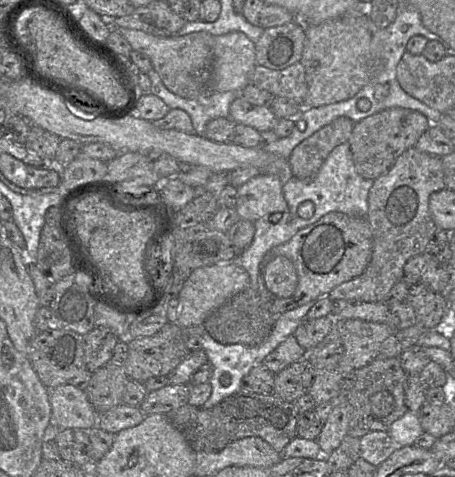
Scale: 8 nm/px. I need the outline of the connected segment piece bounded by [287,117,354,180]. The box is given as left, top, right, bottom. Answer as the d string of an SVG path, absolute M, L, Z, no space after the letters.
M338 117L300 142L287 159L292 175L300 180L314 177L330 152L349 140L353 126L349 118Z

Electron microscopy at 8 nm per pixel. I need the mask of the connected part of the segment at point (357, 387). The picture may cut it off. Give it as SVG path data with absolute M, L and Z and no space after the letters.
M399 357L376 358L368 365L347 373L344 377L342 397L349 404L348 434L361 438L371 431L388 432L391 424L408 411L405 403L407 377Z

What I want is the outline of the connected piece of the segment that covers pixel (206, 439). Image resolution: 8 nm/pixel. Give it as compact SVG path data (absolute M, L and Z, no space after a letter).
M240 390L209 409L185 404L166 414L195 452L218 452L228 444L246 437L259 437L281 453L297 437L298 410L276 394Z

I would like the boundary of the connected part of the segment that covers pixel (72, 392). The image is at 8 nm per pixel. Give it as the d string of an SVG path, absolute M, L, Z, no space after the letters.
M70 383L49 389L52 423L59 429L89 431L96 427L98 414L89 402L85 391Z

